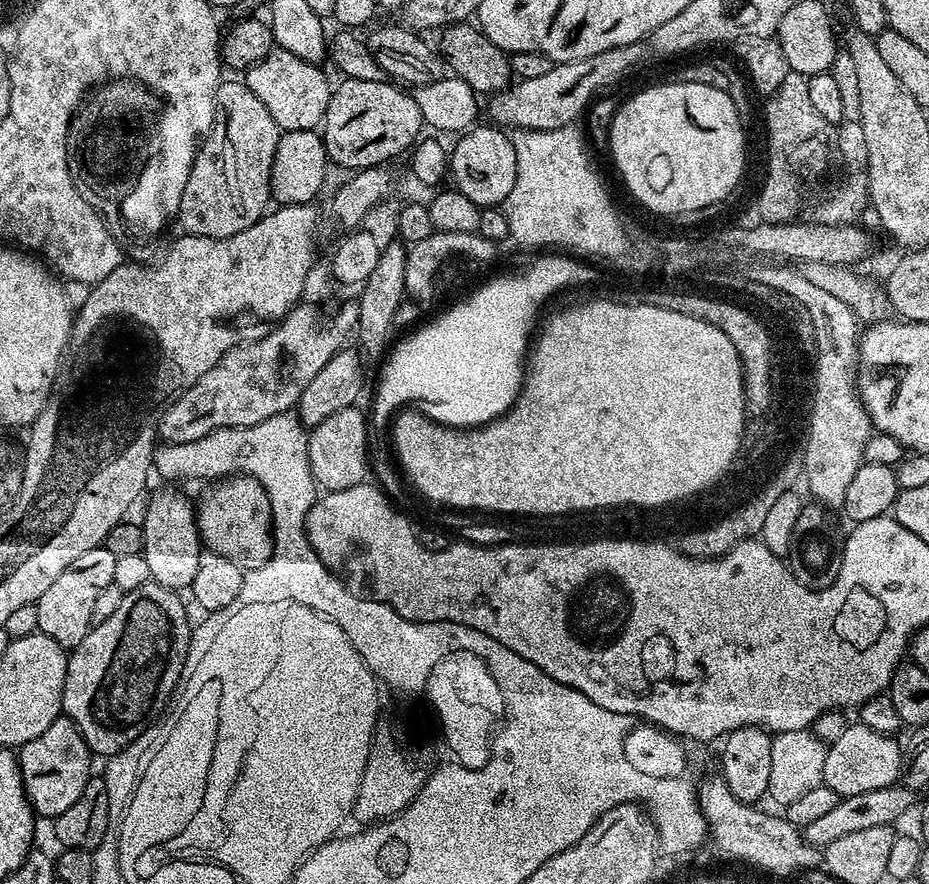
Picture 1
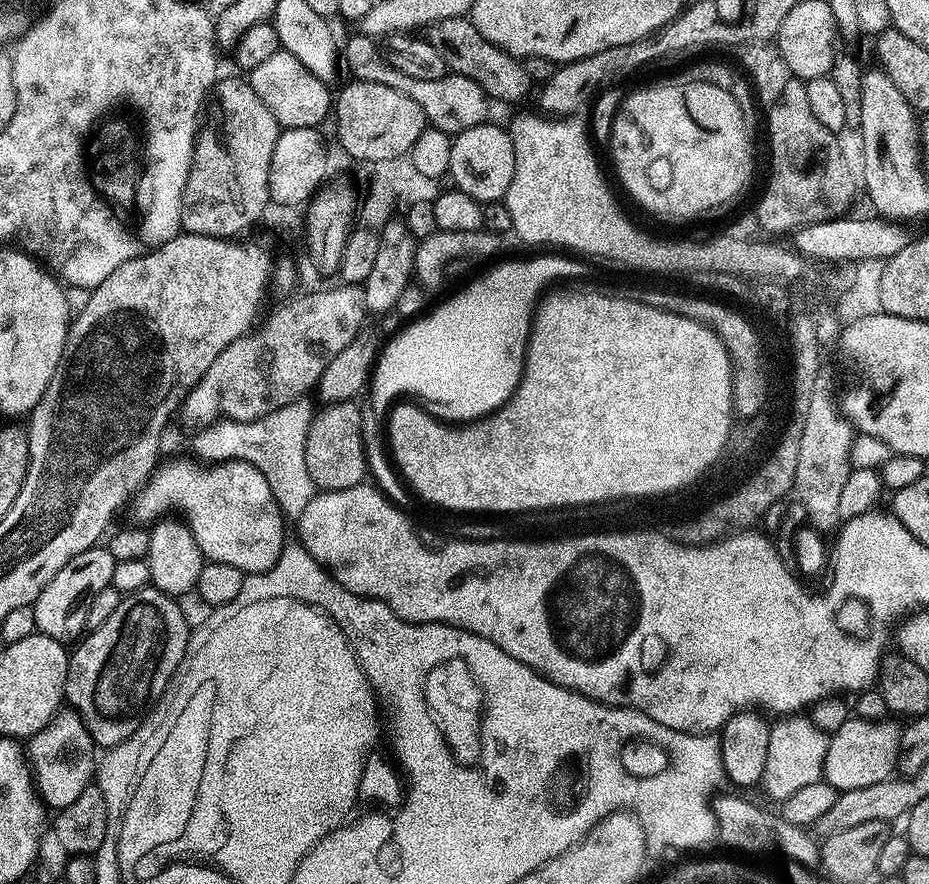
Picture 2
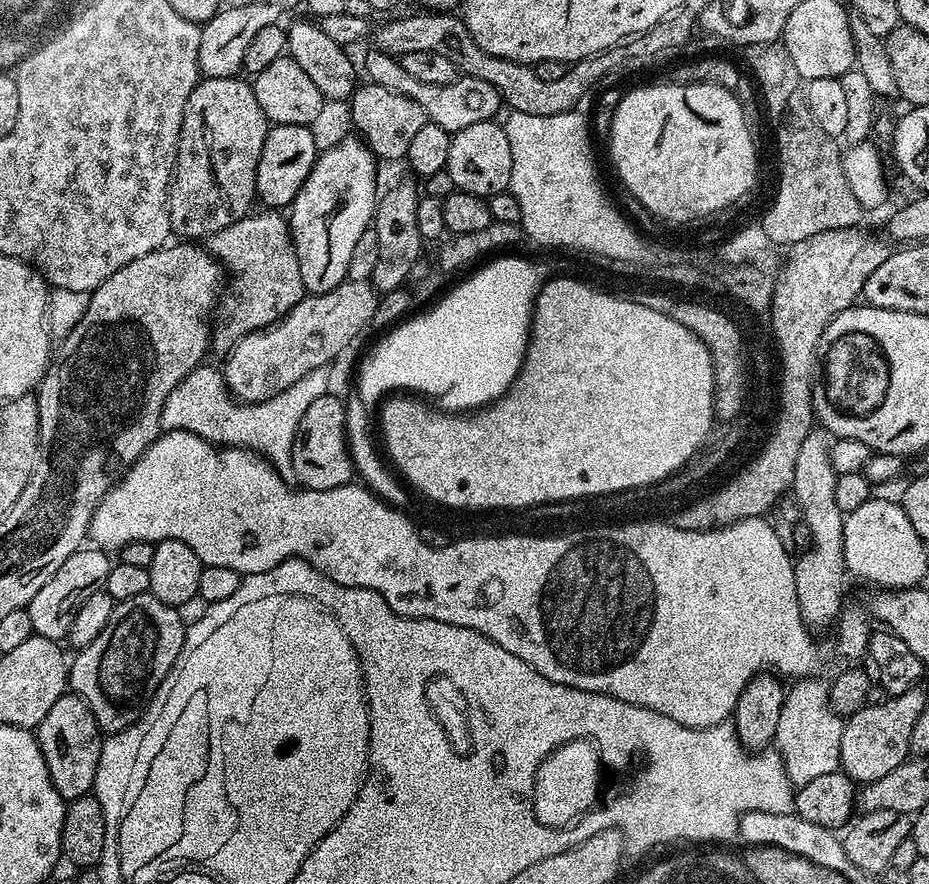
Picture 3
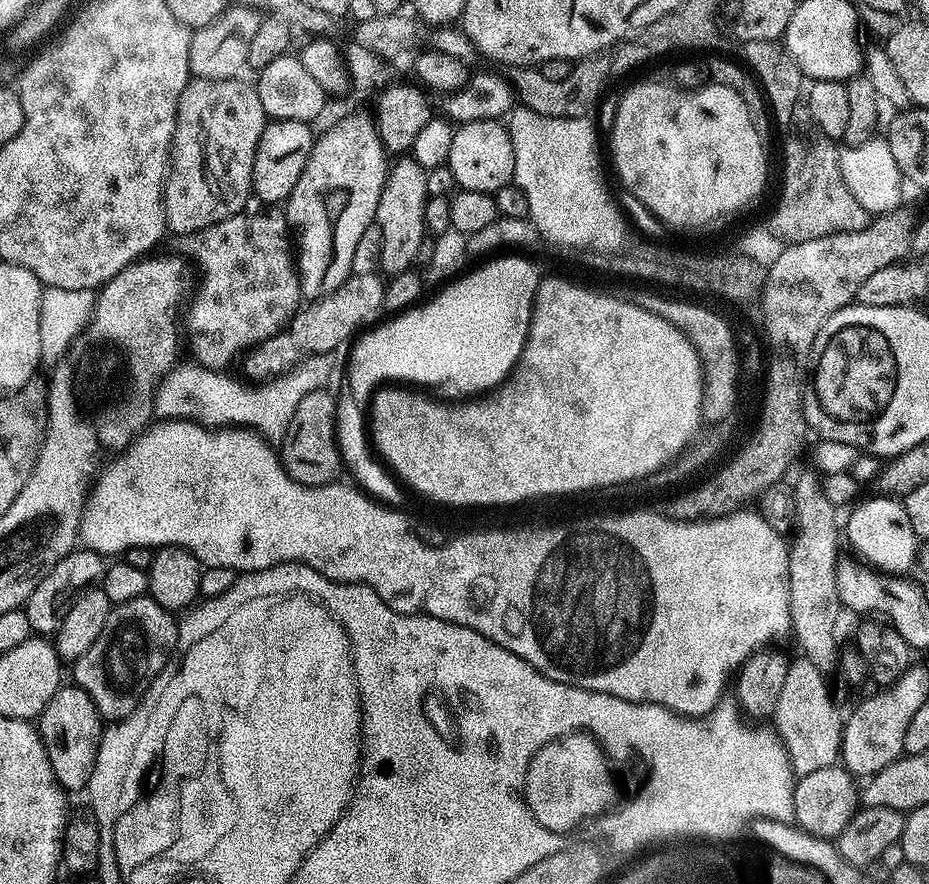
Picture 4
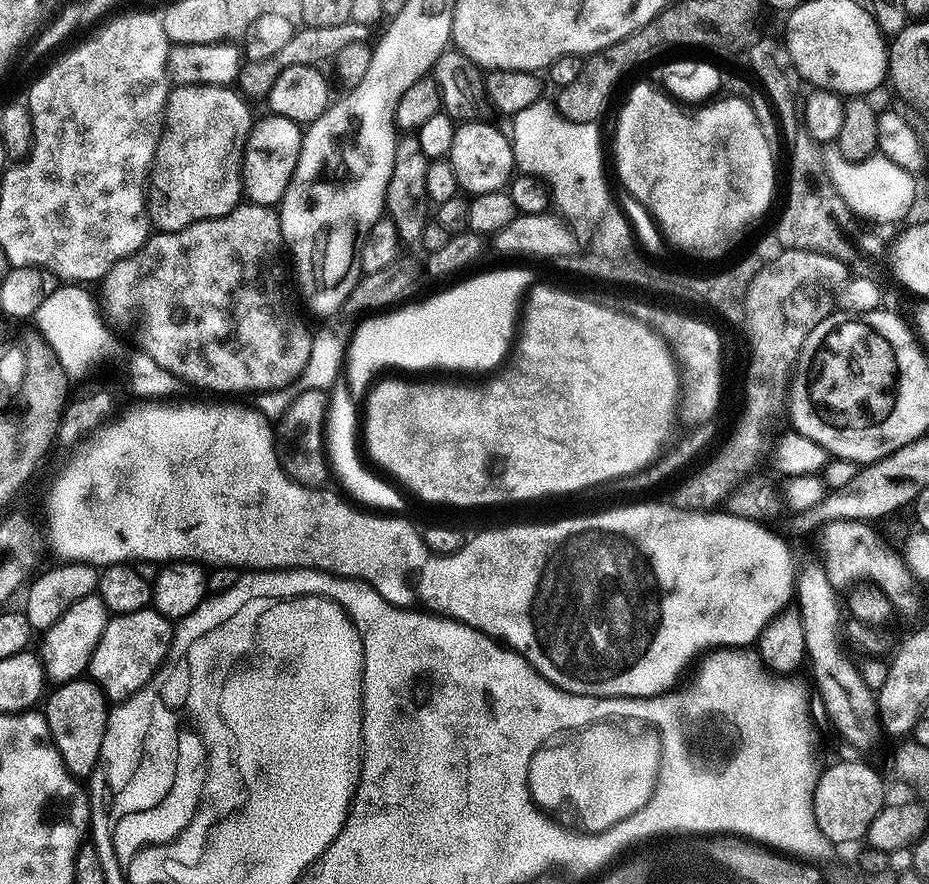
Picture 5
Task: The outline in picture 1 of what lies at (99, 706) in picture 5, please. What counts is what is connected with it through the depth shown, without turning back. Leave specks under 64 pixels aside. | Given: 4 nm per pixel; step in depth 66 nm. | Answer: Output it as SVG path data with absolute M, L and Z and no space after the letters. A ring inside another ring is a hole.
M63 714L50 722L50 726L46 726L46 730L38 734L38 738L30 738L30 742L21 744L18 759L20 772L24 775L24 791L27 792L28 802L37 817L60 816L62 810L67 810L76 801L78 794L82 794L86 782L93 775L94 754L75 722Z

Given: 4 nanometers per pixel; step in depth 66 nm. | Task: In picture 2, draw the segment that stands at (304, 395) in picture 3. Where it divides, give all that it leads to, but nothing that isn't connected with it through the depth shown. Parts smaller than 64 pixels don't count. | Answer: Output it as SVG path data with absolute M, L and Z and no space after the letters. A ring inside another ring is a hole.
M301 398L295 404L287 404L270 415L263 416L261 420L242 422L220 418L213 424L205 424L192 440L192 448L197 452L193 453L204 462L244 460L264 475L277 504L285 509L307 509L318 491L310 482L310 474L306 474L304 461L304 439L314 415L310 401L311 399Z

